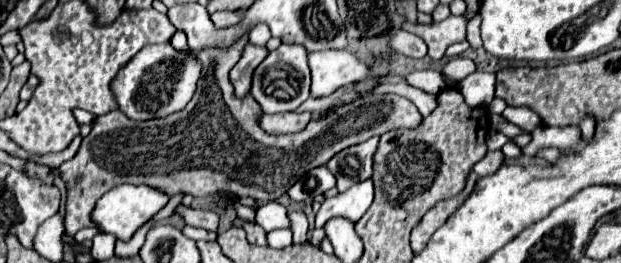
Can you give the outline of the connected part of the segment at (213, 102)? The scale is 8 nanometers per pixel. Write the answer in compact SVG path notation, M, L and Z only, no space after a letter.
M243 36L239 42L235 42L225 50L211 48L197 54L199 60L203 62L203 78L197 84L197 92L193 100L181 112L175 112L165 118L147 120L147 122L129 120L119 110L107 112L105 116L95 118L91 132L89 136L83 138L77 156L61 164L61 176L69 188L67 216L65 216L67 234L73 236L77 230L85 226L93 226L91 210L95 208L95 202L99 200L99 196L125 182L157 186L157 190L165 192L167 196L185 192L185 194L205 198L205 196L215 196L219 192L233 192L239 198L249 196L259 202L271 202L283 196L305 172L321 164L327 164L327 160L331 160L337 152L353 144L365 142L371 136L383 136L393 128L417 128L423 122L421 112L411 100L399 94L371 94L371 96L353 100L353 104L345 104L337 108L337 112L333 112L333 116L325 116L325 120L311 120L311 124L303 132L289 134L289 136L271 136L261 128L261 124L257 124L257 120L261 120L263 116L257 100L253 100L253 96L237 98L229 82L229 70L241 58L245 44L247 44L247 36Z

